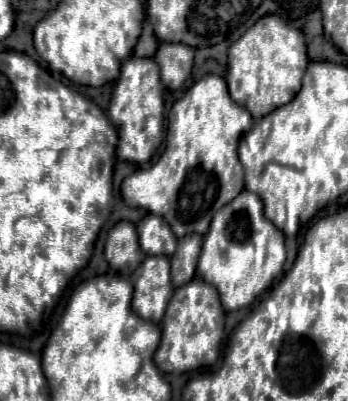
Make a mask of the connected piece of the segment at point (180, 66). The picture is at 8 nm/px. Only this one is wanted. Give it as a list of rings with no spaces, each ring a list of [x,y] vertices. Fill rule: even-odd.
[[[161,43],[155,57],[161,67],[161,81],[167,89],[179,89],[193,69],[193,49],[189,45]]]

